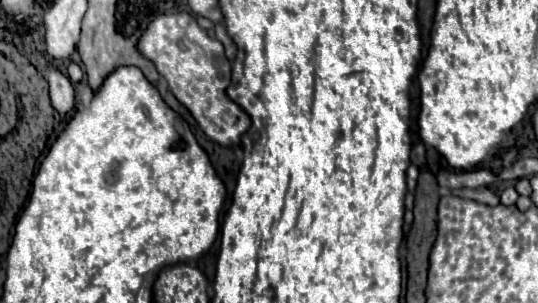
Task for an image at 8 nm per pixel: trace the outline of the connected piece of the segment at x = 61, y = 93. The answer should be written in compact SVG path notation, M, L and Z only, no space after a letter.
M54 68L48 76L48 84L50 84L50 98L52 98L52 106L60 112L72 112L74 110L74 90L72 84L66 82L66 76Z

